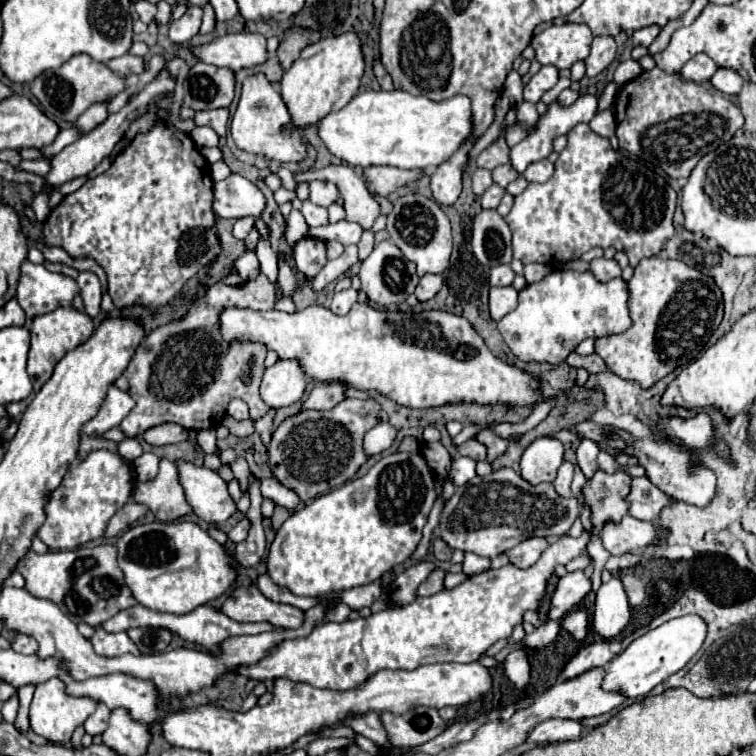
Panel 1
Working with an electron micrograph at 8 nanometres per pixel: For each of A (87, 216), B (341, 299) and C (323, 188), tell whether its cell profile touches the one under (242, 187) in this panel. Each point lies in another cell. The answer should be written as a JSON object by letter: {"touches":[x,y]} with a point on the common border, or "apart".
{"A":{"touches":[212,201]},"B":"apart","C":"apart"}

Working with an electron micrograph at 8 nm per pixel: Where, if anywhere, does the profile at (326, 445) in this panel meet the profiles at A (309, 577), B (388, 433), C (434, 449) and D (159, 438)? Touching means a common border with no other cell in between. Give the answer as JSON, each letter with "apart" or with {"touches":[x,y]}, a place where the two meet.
{"A":{"touches":[331,489]},"B":{"touches":[363,440]},"C":"apart","D":"apart"}

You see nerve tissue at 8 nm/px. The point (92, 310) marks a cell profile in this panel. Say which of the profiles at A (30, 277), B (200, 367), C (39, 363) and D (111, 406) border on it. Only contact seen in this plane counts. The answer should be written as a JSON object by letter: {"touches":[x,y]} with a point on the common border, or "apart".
{"A":{"touches":[77,286]},"B":"apart","C":{"touches":[88,315]},"D":"apart"}

